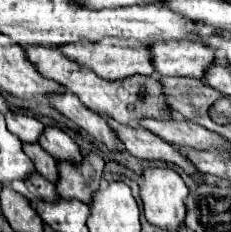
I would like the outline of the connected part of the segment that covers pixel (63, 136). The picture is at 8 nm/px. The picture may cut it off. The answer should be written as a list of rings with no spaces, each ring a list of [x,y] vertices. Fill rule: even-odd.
[[[48,126],[44,128],[38,144],[54,158],[54,160],[66,160],[72,162],[74,166],[82,164],[82,152],[78,148],[78,144],[60,128],[56,126]]]

